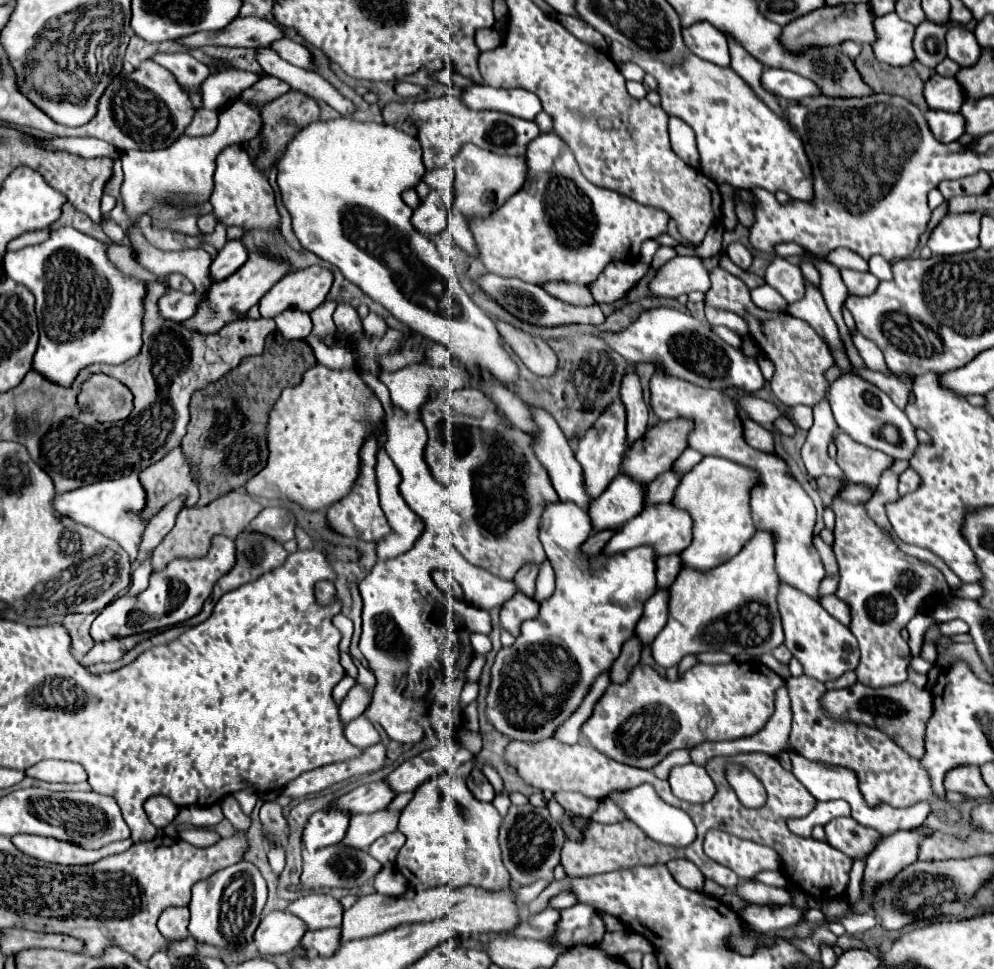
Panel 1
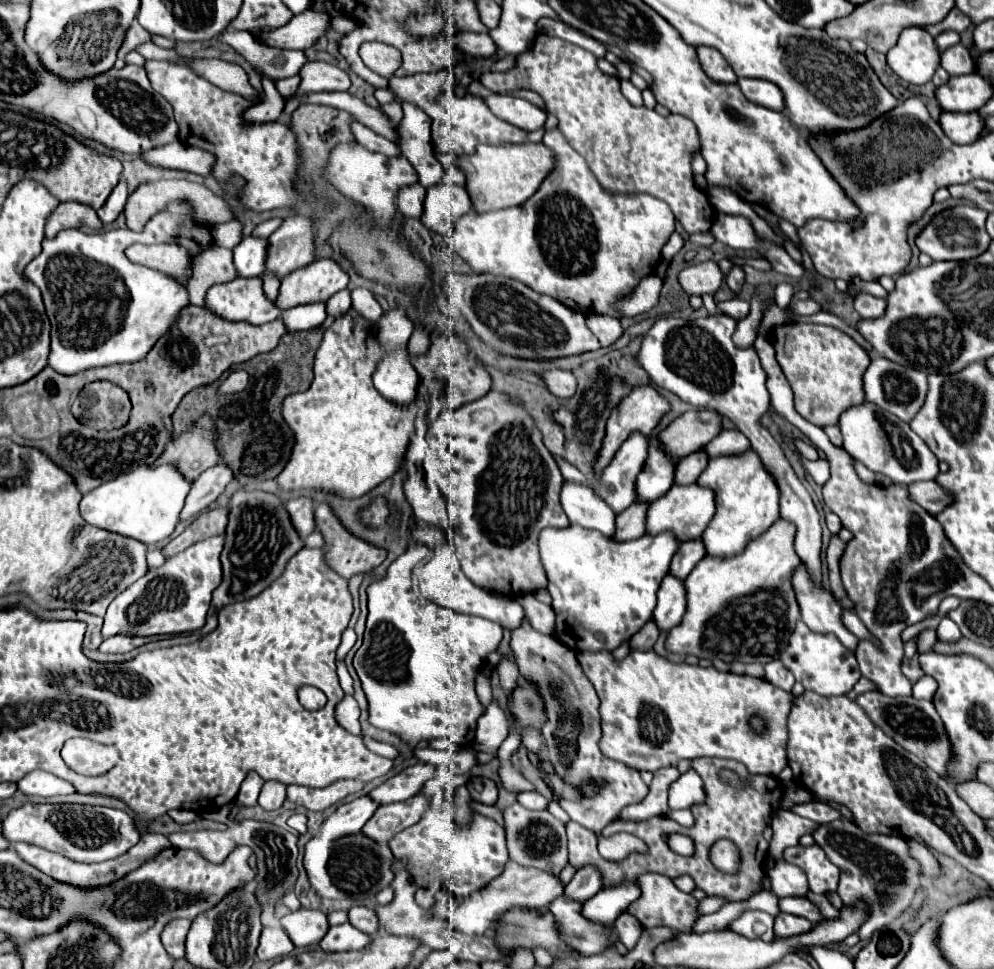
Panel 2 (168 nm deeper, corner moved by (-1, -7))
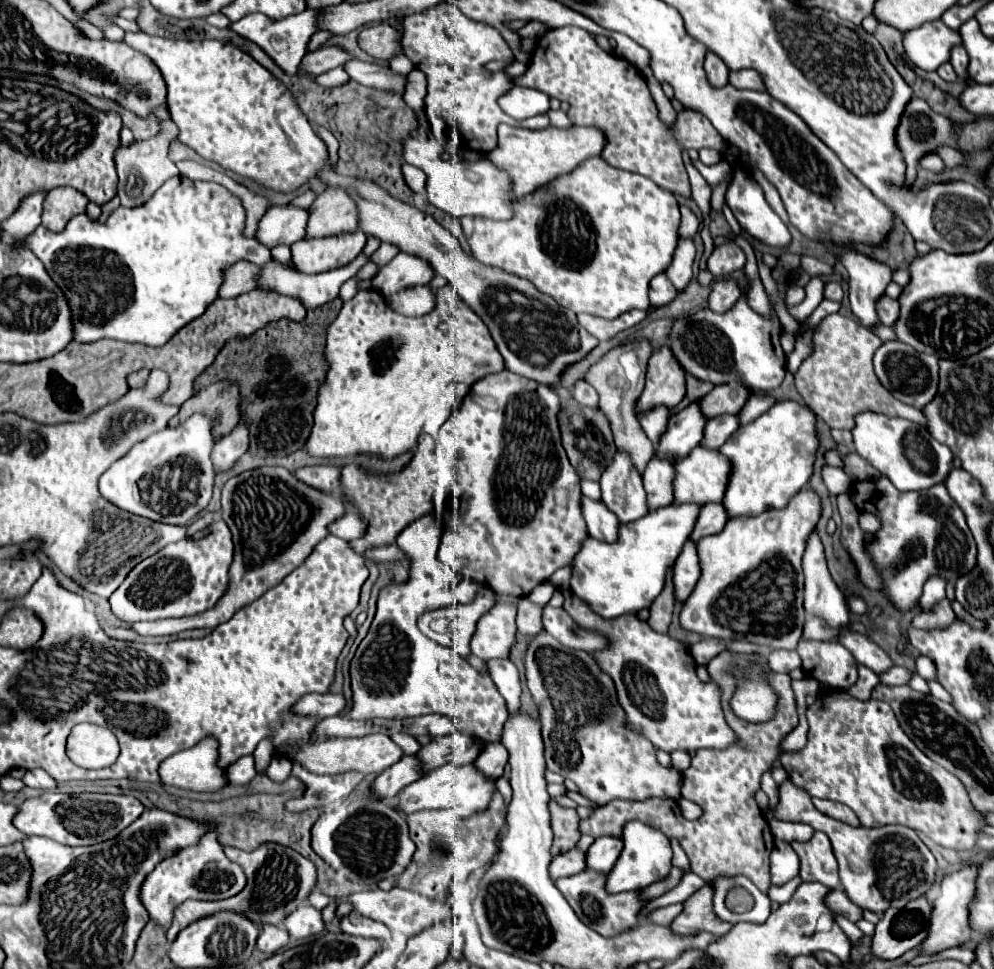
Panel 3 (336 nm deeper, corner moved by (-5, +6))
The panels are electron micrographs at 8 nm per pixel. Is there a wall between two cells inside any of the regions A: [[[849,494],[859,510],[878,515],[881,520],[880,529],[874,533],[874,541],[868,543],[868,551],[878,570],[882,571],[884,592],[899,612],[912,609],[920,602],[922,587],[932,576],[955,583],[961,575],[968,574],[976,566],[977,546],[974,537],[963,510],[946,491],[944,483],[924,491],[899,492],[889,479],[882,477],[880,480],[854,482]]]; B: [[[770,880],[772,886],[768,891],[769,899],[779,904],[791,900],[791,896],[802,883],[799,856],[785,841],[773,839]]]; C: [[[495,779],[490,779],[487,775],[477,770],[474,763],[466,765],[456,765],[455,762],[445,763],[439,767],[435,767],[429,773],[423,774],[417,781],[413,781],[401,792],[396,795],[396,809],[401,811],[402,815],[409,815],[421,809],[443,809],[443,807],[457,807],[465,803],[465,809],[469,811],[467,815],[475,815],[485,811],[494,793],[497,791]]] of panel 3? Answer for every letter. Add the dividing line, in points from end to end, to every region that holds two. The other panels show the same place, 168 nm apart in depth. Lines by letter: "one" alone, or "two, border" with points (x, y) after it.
A: one
B: two, border (799, 875), (796, 874), (782, 885), (772, 885)
C: one

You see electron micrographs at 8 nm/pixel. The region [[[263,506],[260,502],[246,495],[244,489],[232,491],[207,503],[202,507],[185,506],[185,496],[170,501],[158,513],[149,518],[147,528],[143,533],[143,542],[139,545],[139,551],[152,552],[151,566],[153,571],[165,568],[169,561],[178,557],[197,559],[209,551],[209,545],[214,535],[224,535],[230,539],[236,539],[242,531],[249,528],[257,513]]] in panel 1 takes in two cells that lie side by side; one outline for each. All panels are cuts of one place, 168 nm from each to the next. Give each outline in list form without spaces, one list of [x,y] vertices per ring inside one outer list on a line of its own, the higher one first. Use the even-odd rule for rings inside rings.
[[[244,489],[232,491],[227,495],[222,495],[207,503],[202,507],[185,507],[182,512],[177,515],[176,524],[166,534],[157,547],[154,548],[151,556],[151,566],[153,571],[165,568],[169,561],[178,557],[186,557],[188,559],[197,559],[209,551],[209,545],[214,535],[224,535],[230,539],[236,539],[242,531],[249,528],[249,523],[252,522],[257,513],[263,506],[260,502],[246,495]]]
[[[185,496],[170,501],[158,513],[149,518],[147,528],[143,533],[143,542],[139,545],[139,551],[153,552],[154,548],[166,537],[176,524],[177,515],[185,508]]]

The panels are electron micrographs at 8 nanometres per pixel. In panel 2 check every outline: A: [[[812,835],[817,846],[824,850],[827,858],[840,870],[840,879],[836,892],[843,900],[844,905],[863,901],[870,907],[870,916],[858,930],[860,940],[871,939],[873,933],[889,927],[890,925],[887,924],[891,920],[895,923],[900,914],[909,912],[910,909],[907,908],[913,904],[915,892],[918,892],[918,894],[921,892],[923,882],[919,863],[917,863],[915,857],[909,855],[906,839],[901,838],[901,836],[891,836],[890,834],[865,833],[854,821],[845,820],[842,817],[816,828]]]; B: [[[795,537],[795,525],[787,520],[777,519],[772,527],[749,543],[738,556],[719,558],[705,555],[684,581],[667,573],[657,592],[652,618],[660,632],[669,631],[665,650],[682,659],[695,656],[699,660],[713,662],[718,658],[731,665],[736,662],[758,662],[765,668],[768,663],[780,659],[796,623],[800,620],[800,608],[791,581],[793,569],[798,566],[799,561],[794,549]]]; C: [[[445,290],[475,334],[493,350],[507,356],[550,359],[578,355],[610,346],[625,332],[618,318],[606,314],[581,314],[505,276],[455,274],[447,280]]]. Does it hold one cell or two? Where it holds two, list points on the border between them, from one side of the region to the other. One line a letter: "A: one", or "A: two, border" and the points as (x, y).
A: one
B: two, border (683, 581), (685, 611), (680, 622), (670, 631)
C: two, border (586, 315), (585, 323), (601, 346)

